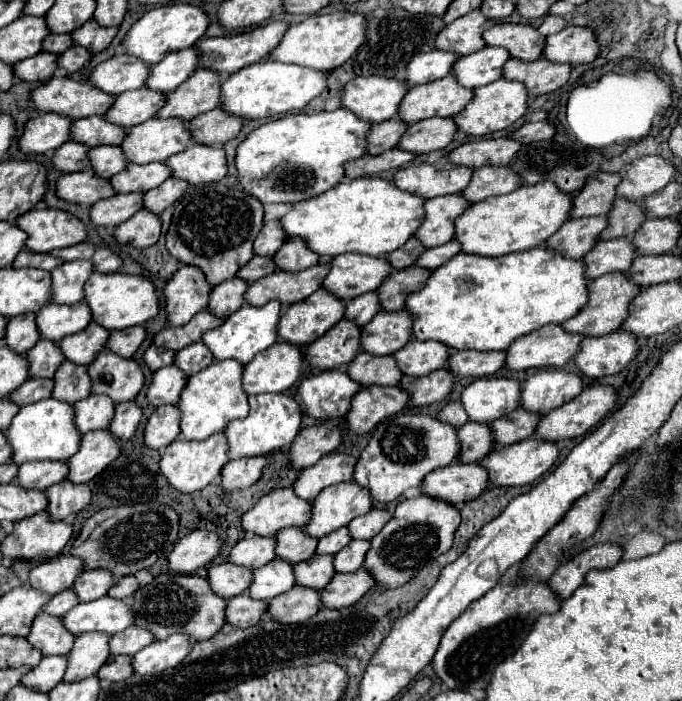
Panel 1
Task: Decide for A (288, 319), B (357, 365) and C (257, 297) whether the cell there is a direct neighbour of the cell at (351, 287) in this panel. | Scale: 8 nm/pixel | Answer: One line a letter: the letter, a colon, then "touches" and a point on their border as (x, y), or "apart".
A: touches (334, 294)
B: apart
C: touches (327, 273)

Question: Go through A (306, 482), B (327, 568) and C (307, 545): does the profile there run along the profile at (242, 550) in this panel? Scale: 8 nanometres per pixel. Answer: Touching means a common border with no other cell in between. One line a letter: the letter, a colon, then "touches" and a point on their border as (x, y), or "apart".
A: apart
B: apart
C: touches (276, 546)

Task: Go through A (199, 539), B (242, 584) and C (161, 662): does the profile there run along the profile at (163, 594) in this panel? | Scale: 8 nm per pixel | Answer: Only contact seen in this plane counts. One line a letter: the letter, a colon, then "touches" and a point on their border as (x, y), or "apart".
A: touches (181, 573)
B: touches (213, 590)
C: touches (177, 633)

